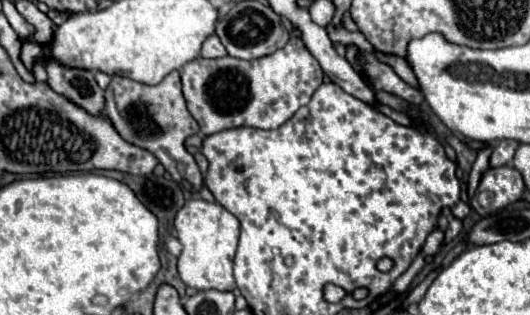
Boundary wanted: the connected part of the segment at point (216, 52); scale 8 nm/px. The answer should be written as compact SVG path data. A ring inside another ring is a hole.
M212 35L206 39L206 43L202 45L202 51L200 51L202 57L224 57L226 55L226 49L224 45L220 43L218 35Z

